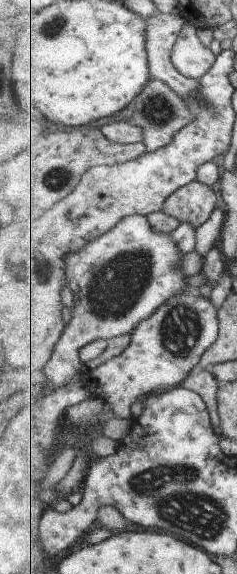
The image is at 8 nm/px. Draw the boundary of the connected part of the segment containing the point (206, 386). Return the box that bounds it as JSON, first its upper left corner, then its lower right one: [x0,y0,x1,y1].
[182,369,221,432]

